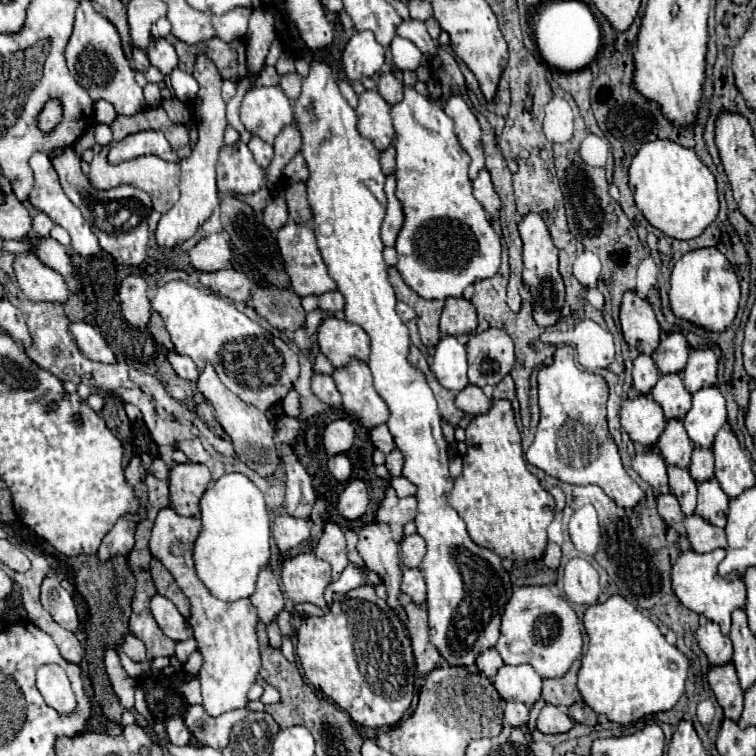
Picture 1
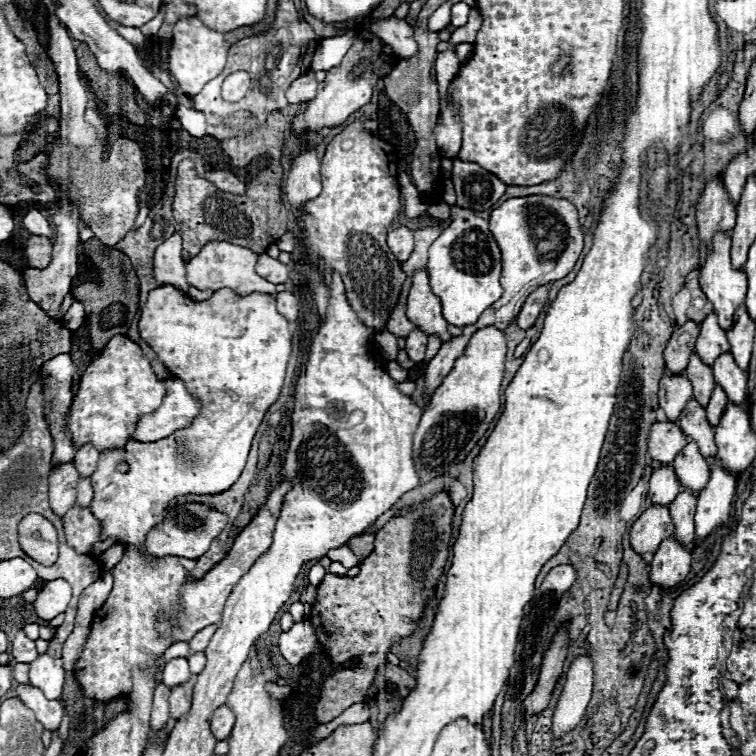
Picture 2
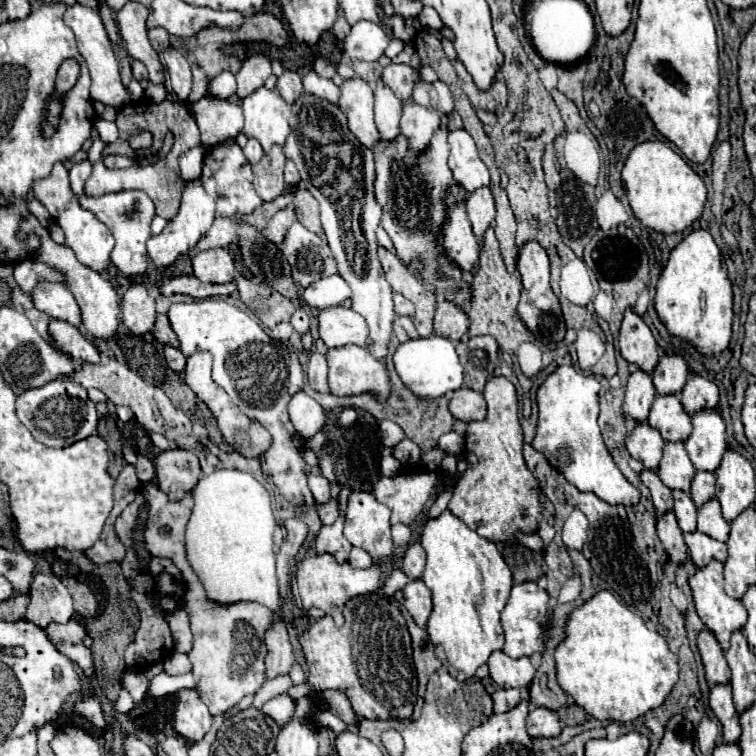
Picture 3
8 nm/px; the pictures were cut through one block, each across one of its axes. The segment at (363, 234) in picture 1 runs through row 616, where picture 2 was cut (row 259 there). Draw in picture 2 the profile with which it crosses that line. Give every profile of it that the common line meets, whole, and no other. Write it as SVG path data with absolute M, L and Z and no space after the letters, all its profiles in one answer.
M452 208L450 226L442 230L430 246L426 272L430 276L432 292L442 302L446 322L458 328L476 324L480 314L502 296L500 248L488 230L488 218L480 218L468 208Z

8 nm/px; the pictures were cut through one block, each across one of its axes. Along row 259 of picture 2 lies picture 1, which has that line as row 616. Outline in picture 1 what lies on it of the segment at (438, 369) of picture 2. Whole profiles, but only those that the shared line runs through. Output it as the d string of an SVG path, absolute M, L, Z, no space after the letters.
M522 586L516 588L502 614L500 640L496 650L504 664L528 662L542 678L562 678L576 658L580 658L584 638L580 632L578 616L574 608L548 586Z

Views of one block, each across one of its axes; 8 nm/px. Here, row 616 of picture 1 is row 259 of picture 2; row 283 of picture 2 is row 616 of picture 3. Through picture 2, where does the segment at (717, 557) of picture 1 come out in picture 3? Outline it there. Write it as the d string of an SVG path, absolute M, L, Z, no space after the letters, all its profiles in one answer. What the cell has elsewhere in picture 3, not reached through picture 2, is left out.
M710 560L708 566L698 568L690 578L688 578L692 596L694 596L694 604L696 604L696 612L698 616L704 620L704 624L714 632L714 636L718 638L722 650L728 650L730 646L730 634L734 630L740 630L746 622L746 610L744 604L732 596L728 596L724 592L724 576L722 576L722 562L718 560Z

